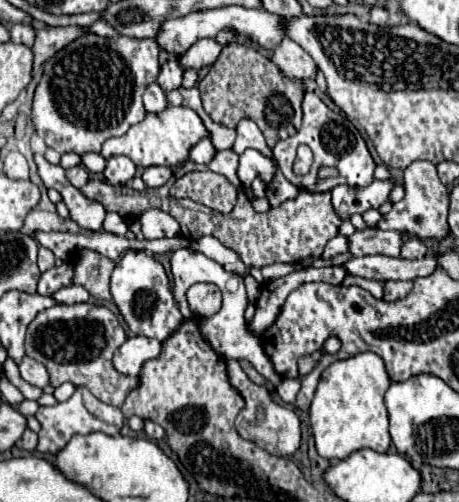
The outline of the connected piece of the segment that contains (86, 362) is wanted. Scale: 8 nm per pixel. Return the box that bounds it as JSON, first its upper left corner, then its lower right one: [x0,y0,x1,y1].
[25,304,139,406]

